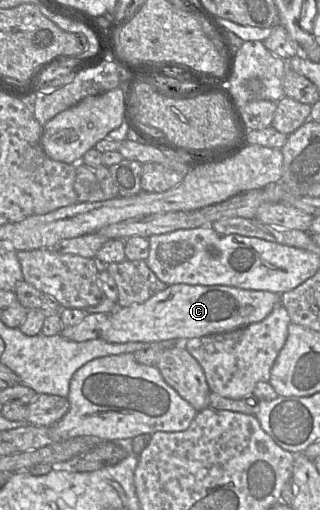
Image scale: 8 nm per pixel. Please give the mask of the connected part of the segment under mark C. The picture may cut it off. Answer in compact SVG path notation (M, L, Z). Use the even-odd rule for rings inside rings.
M173 284L139 304L118 308L109 315L100 338L110 343L189 340L231 332L265 319L281 304L281 294L225 285Z

